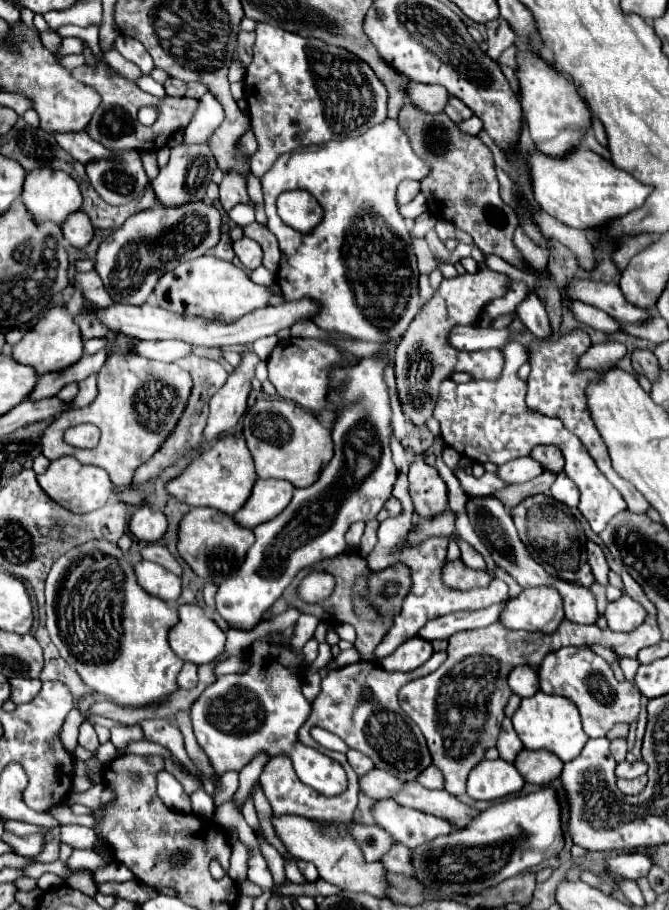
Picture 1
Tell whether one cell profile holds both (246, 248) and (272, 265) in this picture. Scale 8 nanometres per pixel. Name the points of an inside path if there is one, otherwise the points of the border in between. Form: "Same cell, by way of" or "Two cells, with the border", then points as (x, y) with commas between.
Two cells, with the border (244, 236), (256, 240), (261, 245), (264, 254), (262, 259), (262, 265)

